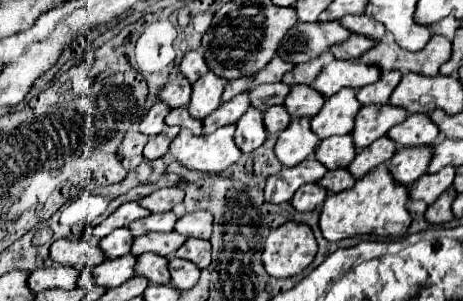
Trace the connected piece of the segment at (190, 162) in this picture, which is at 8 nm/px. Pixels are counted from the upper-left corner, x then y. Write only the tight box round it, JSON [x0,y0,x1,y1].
[170,124,242,174]

